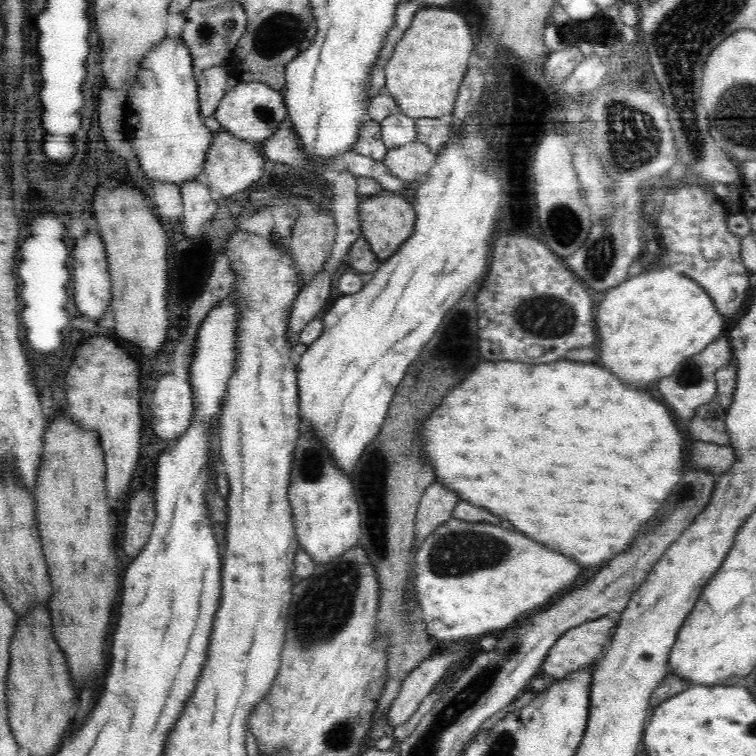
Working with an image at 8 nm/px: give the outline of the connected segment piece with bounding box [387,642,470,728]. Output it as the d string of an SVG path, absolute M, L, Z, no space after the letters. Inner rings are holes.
M470 642L450 644L450 646L435 647L435 651L428 659L424 659L410 672L402 684L398 698L390 706L387 723L393 728L402 726L410 718L424 698L435 690L441 677L444 677L452 664L460 662L468 656Z

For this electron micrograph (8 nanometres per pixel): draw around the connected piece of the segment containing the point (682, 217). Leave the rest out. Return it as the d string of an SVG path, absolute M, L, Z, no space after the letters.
M683 182L678 189L667 189L664 205L658 218L657 240L668 251L671 257L672 269L676 272L684 272L692 280L696 280L700 287L708 291L714 305L721 315L732 316L742 308L748 296L750 286L750 271L742 264L740 257L741 240L728 230L729 213L722 197L716 197L707 188L707 184Z

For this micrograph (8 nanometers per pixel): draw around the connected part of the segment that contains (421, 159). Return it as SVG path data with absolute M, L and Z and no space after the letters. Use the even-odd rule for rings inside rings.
M416 140L387 150L383 163L394 176L407 182L421 181L433 165L436 155L426 142Z

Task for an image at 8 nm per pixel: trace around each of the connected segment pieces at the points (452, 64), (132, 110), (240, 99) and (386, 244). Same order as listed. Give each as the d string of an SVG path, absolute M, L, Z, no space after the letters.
M442 7L421 8L411 20L411 25L397 40L392 54L385 64L385 86L398 103L399 112L415 119L438 118L452 114L460 85L468 70L468 60L474 48L472 31L462 13Z
M181 35L177 39L164 36L162 42L158 42L154 50L148 52L140 64L136 76L138 80L128 91L127 110L131 118L128 127L133 129L129 133L129 140L132 141L134 154L148 180L168 182L181 187L182 184L194 180L204 172L204 160L214 133L204 125L206 117L200 112L196 73L192 66L189 48L184 44Z
M239 81L224 94L214 115L223 130L257 145L270 138L284 118L289 116L282 91L256 81L248 83Z
M383 191L374 196L365 197L360 205L361 237L366 239L371 251L384 262L394 254L400 244L412 236L416 224L416 212L413 204L392 191Z

